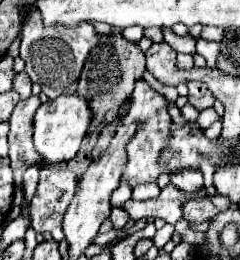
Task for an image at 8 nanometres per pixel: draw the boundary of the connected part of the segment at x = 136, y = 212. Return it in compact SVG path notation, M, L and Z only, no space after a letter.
M168 184L158 198L154 200L144 200L144 202L136 202L136 200L128 200L122 208L130 214L130 218L140 220L146 216L152 218L162 218L168 224L176 224L182 218L182 204L190 198L206 198L208 192L202 186L196 192L184 192L180 188L176 188L174 184Z

